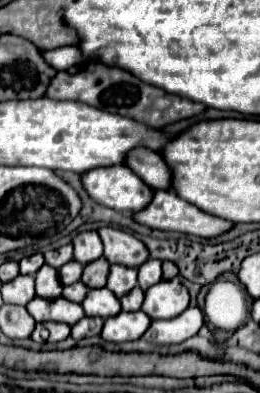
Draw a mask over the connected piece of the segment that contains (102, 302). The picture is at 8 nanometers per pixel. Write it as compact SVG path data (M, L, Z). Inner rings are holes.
M107 288L91 290L81 306L85 310L85 316L109 318L109 316L117 316L121 312L121 302Z

